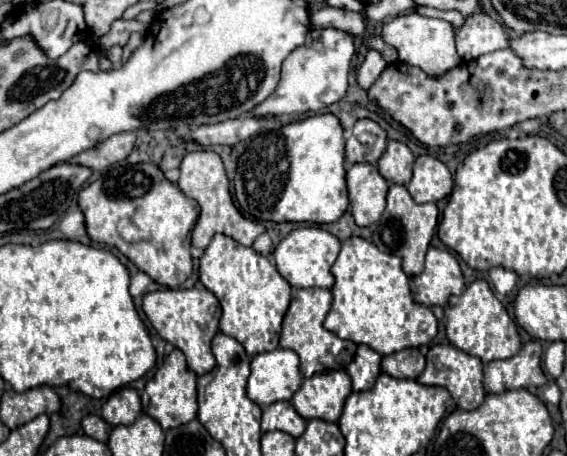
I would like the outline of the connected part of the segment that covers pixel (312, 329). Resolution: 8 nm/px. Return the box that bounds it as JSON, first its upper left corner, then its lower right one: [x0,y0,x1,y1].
[280,289,356,377]

